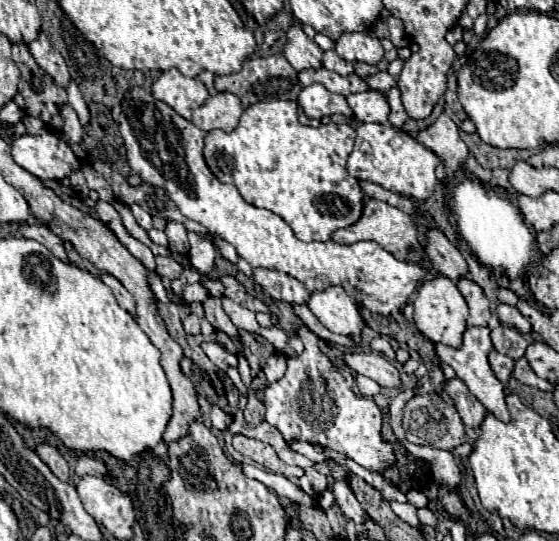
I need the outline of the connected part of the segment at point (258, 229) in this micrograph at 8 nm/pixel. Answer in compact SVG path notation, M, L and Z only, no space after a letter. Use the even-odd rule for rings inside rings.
M133 88L129 94L123 98L123 112L119 118L119 132L125 140L127 148L127 162L129 166L143 178L143 182L153 184L157 188L163 188L167 196L177 204L181 214L185 218L197 220L201 226L205 226L211 234L221 236L227 240L241 258L245 258L253 268L273 268L279 272L285 272L293 278L297 278L309 292L323 290L329 284L341 284L345 292L365 308L369 308L373 314L389 316L397 310L401 310L409 296L415 292L415 288L423 282L423 278L429 272L429 262L405 262L397 260L393 254L385 252L379 244L375 242L357 242L357 244L337 244L333 240L327 242L301 242L293 230L287 226L287 222L273 214L271 210L257 208L241 198L237 188L233 184L221 184L211 176L205 160L203 160L203 130L199 130L195 124L179 116L173 108L167 104L155 100L147 90L143 88Z

